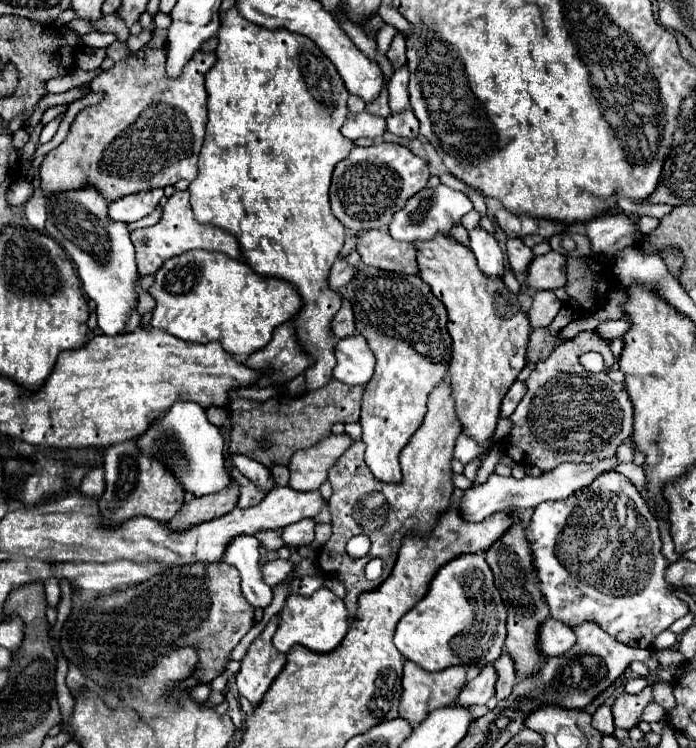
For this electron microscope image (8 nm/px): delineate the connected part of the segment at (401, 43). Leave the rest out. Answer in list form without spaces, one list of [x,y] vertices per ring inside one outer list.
[[[395,34],[393,42],[391,42],[391,48],[387,52],[387,58],[395,68],[399,68],[407,62],[405,60],[405,36],[403,34]]]

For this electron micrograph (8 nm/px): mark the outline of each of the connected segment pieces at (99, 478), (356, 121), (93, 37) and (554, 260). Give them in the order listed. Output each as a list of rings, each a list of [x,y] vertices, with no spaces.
[[[94,466],[93,474],[86,474],[83,478],[80,491],[86,496],[101,497],[105,489],[104,468],[103,466]]]
[[[363,110],[359,114],[349,114],[341,132],[351,140],[357,140],[357,138],[379,140],[387,132],[387,124],[385,124],[385,118]]]
[[[93,31],[81,36],[81,45],[92,48],[101,48],[109,46],[116,40],[117,36],[115,34]]]
[[[559,252],[535,256],[525,274],[525,284],[531,290],[555,290],[565,286],[565,282],[565,258]]]

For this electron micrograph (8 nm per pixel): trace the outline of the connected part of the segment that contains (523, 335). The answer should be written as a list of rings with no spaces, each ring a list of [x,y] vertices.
[[[437,236],[431,242],[417,242],[417,262],[419,262],[419,276],[431,286],[433,294],[445,304],[449,312],[449,334],[453,338],[453,358],[449,366],[453,400],[457,420],[463,426],[463,434],[473,438],[479,446],[487,446],[495,434],[495,426],[499,422],[501,412],[501,398],[507,394],[509,386],[517,380],[521,370],[525,368],[525,348],[529,338],[529,318],[521,310],[517,298],[505,288],[503,280],[487,278],[477,268],[477,260],[473,252],[461,246],[455,238]]]

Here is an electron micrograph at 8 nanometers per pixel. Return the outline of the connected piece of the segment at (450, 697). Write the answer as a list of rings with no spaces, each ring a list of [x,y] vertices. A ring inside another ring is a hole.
[[[405,662],[403,668],[403,694],[401,694],[401,718],[413,722],[413,726],[421,724],[431,710],[449,706],[455,702],[459,688],[467,682],[467,668],[465,666],[449,666],[441,672],[427,672],[415,662]]]

